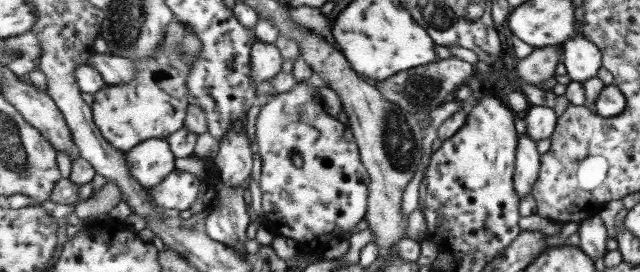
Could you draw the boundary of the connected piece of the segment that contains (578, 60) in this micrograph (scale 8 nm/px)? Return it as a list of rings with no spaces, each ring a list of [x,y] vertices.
[[[577,35],[564,46],[564,64],[572,81],[587,81],[599,75],[604,65],[604,54],[588,37]]]

